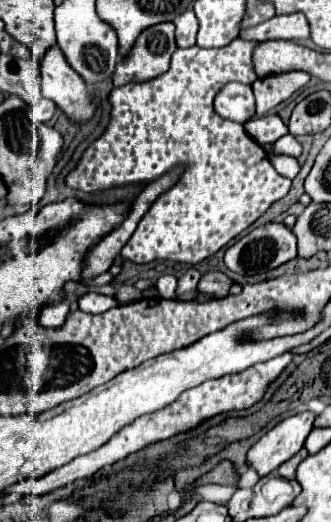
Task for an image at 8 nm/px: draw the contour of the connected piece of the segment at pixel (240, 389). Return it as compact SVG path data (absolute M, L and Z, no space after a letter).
M283 353L279 357L273 357L265 363L257 363L253 365L251 369L245 369L241 373L233 373L233 375L225 375L225 377L219 377L219 379L211 379L199 387L193 387L193 389L187 389L179 395L177 401L173 401L171 405L155 411L155 413L149 413L149 415L143 415L139 419L135 419L131 425L123 427L121 431L115 433L115 437L111 437L103 447L87 453L87 455L81 455L77 457L75 461L47 473L45 477L37 479L35 481L35 491L37 495L45 495L57 487L63 487L67 483L73 483L77 479L87 479L87 477L93 477L99 469L103 467L111 467L113 463L117 461L123 461L127 455L131 453L137 453L153 443L159 443L159 441L165 441L165 439L171 439L173 435L179 435L179 433L187 433L195 427L199 427L203 421L215 417L215 415L221 415L221 413L229 413L229 411L243 411L243 409L249 409L253 407L255 403L259 403L267 391L267 387L283 373L283 369L291 363L293 355L291 353Z

